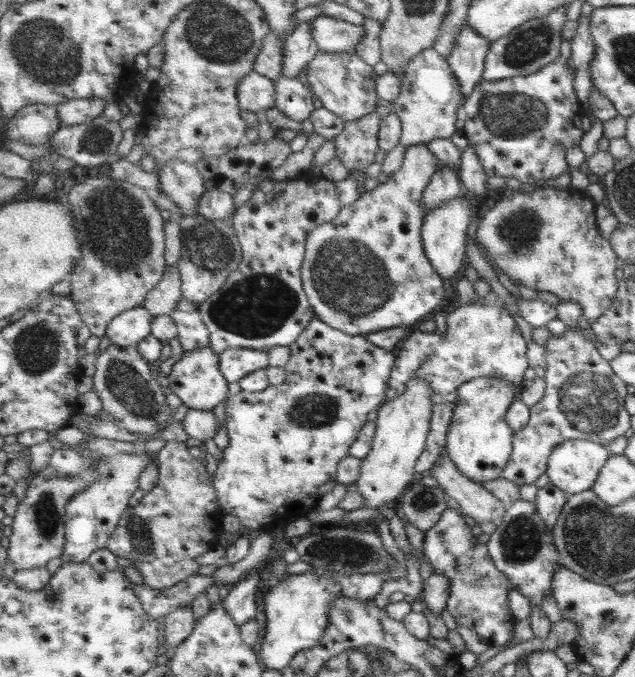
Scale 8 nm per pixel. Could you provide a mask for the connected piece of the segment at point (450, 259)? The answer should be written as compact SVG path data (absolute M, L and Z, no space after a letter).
M461 194L456 199L426 214L422 226L422 239L428 259L433 263L435 270L443 278L453 278L461 270L467 259L467 228L471 228L473 209L469 204L469 195Z

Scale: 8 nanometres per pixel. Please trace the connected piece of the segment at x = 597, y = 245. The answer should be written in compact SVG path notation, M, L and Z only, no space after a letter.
M544 187L529 192L514 192L512 196L499 199L476 224L475 236L484 258L492 260L493 268L500 268L504 274L517 286L522 284L552 292L559 302L574 302L586 325L601 317L612 304L611 298L616 296L618 280L615 280L615 251L611 243L601 240L595 228L593 216L593 200L583 190L557 187Z

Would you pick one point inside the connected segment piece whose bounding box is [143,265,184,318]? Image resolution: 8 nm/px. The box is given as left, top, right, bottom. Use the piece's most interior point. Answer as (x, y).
(163, 299)

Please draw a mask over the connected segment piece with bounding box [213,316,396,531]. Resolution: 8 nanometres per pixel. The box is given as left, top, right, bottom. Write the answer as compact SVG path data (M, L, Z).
M316 316L309 324L308 329L297 338L297 342L291 347L290 362L286 364L286 380L285 383L279 385L270 385L262 392L246 392L242 390L238 394L231 396L226 401L226 419L225 426L229 438L229 447L223 451L222 459L219 461L215 471L213 480L217 489L220 505L226 514L236 516L245 527L251 530L268 530L270 522L275 522L279 518L289 518L295 520L305 517L306 512L315 509L321 494L319 494L319 486L323 486L325 482L336 478L338 466L345 458L349 457L349 449L357 440L357 433L365 426L369 420L369 412L378 410L385 401L388 400L387 392L389 384L392 380L392 371L396 365L396 356L391 351L384 350L379 346L375 346L369 342L365 335L346 334L341 330L335 330L328 323L323 322Z

